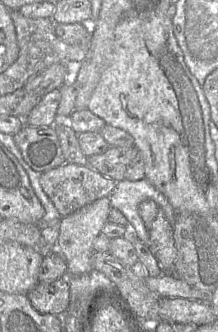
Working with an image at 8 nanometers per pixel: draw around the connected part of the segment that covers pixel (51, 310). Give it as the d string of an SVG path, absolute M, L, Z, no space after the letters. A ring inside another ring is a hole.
M62 278L50 283L39 282L26 296L39 313L62 315L70 303L68 280Z

